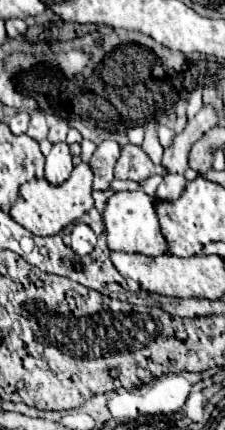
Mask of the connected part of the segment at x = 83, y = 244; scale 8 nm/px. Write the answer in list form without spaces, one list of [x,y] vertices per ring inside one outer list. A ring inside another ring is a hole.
[[[75,224],[71,228],[71,248],[75,254],[79,254],[79,256],[89,254],[93,250],[95,242],[97,242],[97,236],[87,224]]]

